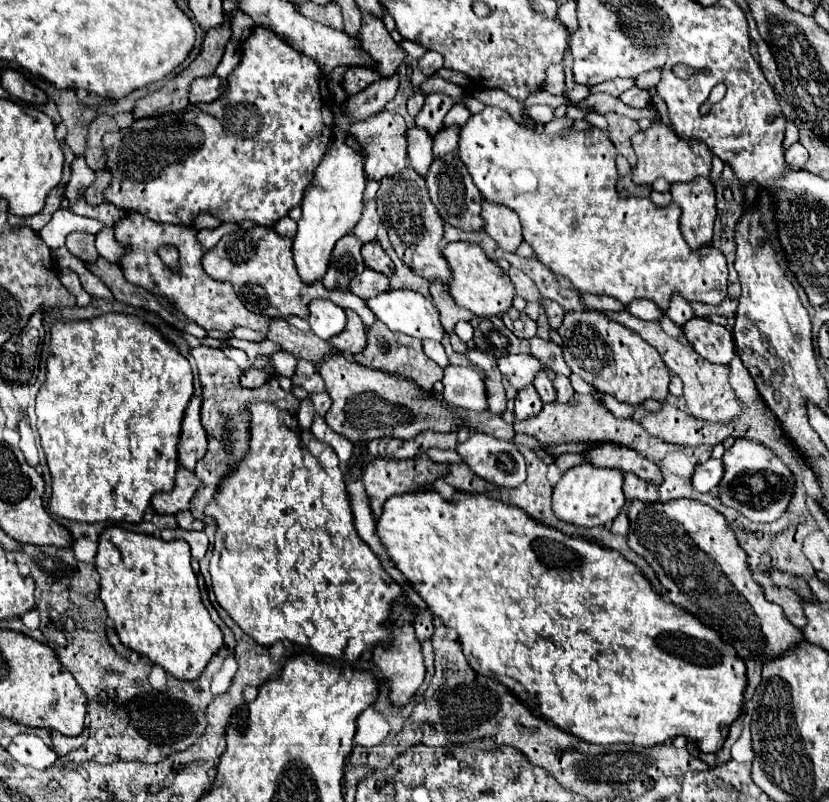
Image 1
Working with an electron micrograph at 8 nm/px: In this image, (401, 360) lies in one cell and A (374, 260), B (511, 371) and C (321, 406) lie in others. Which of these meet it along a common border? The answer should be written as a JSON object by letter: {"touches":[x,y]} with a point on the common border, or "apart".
{"A":"apart","B":"apart","C":"apart"}

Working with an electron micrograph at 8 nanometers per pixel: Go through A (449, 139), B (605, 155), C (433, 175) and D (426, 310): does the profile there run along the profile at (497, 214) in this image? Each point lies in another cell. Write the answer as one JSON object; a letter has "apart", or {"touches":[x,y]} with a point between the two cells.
{"A":"apart","B":{"touches":[509,208]},"C":{"touches":[480,214]},"D":"apart"}

